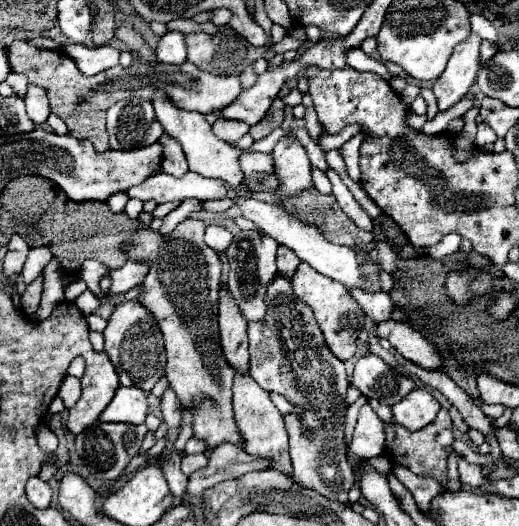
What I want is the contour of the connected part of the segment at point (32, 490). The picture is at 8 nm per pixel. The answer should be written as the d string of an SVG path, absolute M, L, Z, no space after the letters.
M30 478L26 484L26 496L36 508L48 508L52 498L52 488L40 478Z

